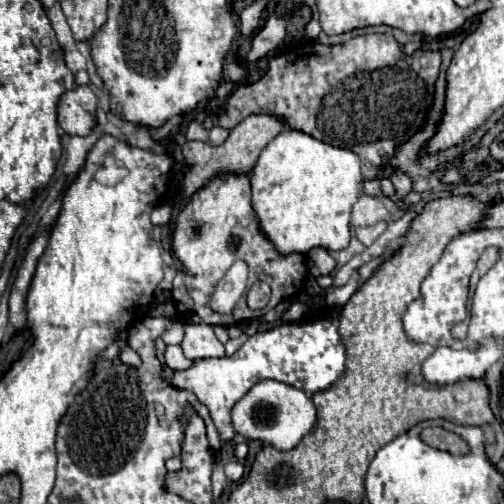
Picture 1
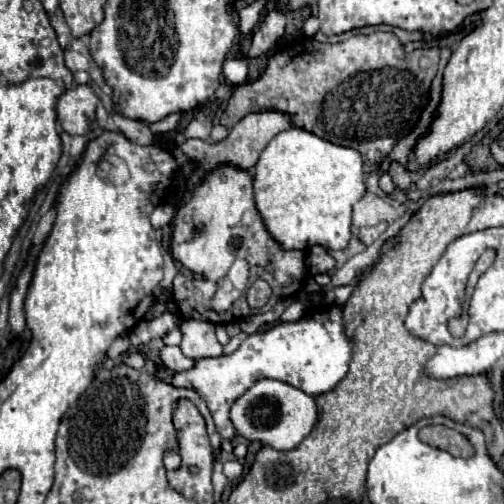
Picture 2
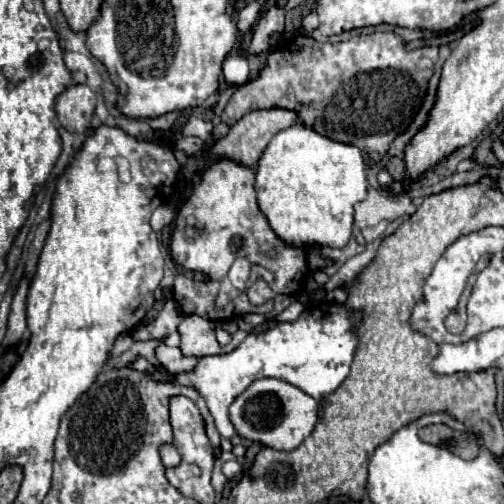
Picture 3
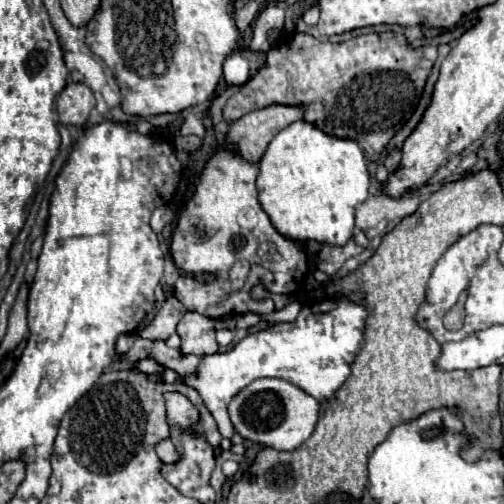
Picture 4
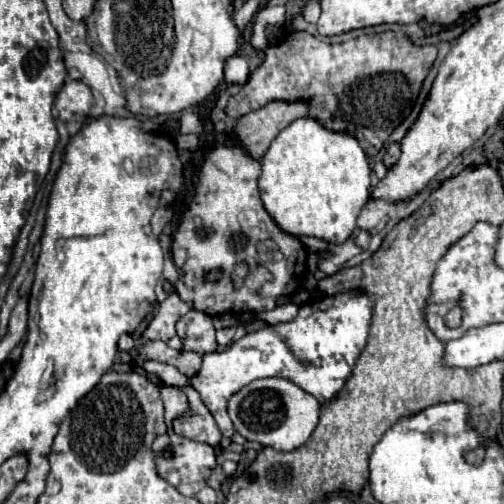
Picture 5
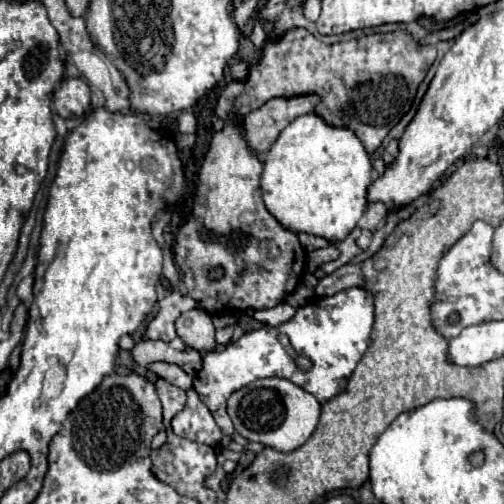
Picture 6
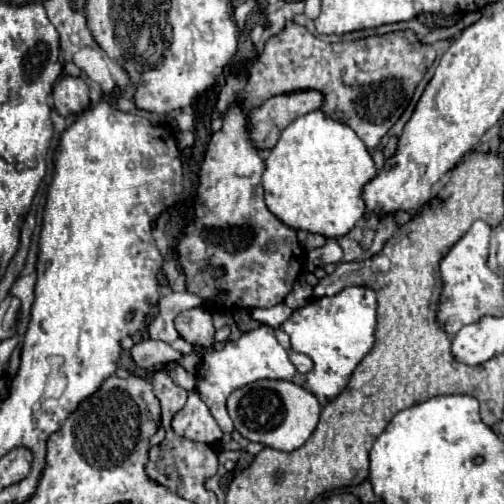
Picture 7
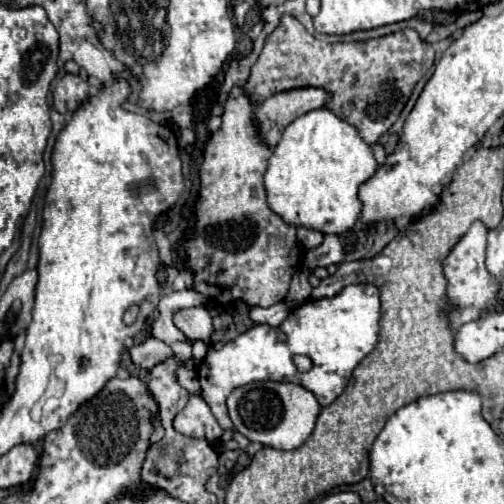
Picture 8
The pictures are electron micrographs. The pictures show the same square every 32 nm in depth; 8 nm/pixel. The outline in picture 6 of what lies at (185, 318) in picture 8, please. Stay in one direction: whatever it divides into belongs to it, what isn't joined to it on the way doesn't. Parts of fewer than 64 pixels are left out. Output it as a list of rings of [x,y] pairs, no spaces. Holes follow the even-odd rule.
[[[194,308],[180,314],[176,320],[176,332],[190,348],[198,352],[208,352],[216,348],[214,324],[206,310]]]

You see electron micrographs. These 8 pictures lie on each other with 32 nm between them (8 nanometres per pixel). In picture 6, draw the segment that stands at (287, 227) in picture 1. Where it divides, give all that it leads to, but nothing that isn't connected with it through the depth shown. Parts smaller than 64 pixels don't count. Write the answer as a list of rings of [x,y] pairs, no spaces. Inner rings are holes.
[[[304,114],[288,124],[278,136],[276,144],[268,150],[264,158],[262,172],[262,196],[268,212],[284,224],[284,228],[292,228],[292,232],[306,232],[314,236],[322,236],[330,242],[344,240],[360,220],[366,210],[366,188],[372,184],[372,160],[364,150],[358,136],[344,126],[330,126],[318,114]]]

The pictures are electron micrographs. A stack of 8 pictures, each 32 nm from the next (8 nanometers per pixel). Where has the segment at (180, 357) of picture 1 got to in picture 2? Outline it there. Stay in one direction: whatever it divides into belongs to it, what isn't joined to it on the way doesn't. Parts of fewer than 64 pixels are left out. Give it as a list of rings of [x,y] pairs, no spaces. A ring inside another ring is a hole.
[[[164,346],[160,348],[160,360],[170,372],[182,372],[190,370],[194,366],[192,358],[186,358],[178,346]]]

